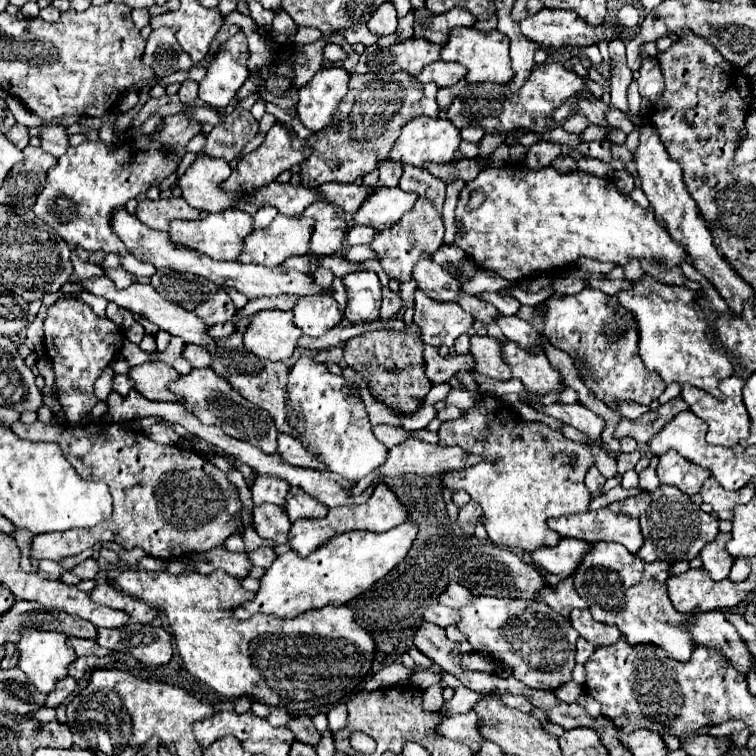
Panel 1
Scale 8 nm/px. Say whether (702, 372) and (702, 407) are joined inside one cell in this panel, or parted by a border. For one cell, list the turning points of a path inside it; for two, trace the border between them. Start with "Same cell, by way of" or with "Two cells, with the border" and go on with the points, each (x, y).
Two cells, with the border (681, 385), (685, 383), (691, 384), (696, 388), (705, 390), (716, 398), (722, 399), (723, 396), (718, 388), (719, 383), (724, 378), (734, 375)

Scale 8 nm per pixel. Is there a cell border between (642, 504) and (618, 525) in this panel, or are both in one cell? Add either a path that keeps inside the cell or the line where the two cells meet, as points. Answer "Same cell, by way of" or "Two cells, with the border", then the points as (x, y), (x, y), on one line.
Two cells, with the border (609, 507), (615, 513), (624, 512), (626, 516), (639, 520), (644, 543), (634, 555)

